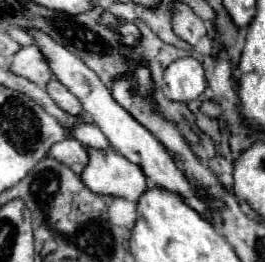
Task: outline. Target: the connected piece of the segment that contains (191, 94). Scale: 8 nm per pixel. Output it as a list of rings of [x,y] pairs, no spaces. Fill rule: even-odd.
[[[191,56],[175,60],[165,70],[163,90],[169,100],[177,100],[177,102],[195,100],[205,90],[205,86],[207,82],[203,76],[203,68]]]

